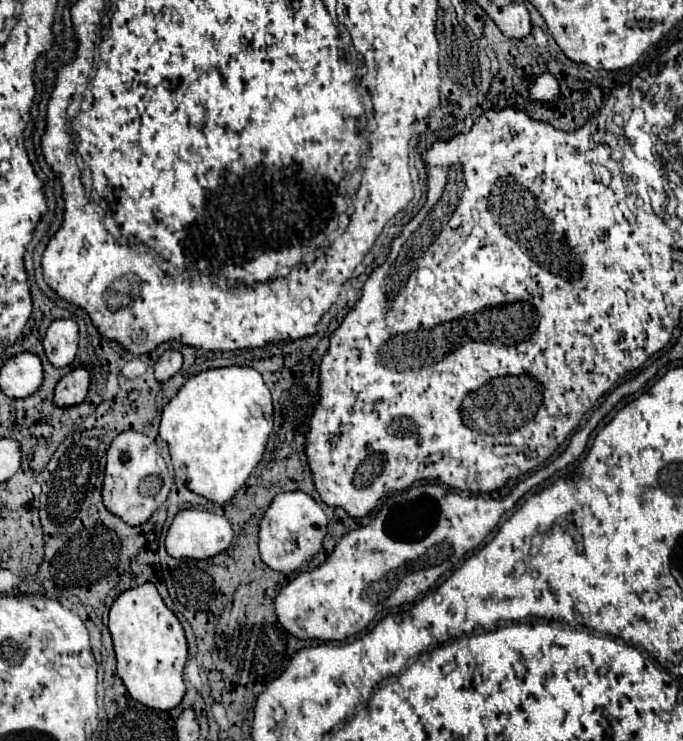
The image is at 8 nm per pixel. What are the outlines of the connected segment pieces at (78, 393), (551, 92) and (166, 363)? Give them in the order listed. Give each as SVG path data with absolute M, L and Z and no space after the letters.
M75 368L69 374L65 374L57 388L55 388L55 402L59 402L59 406L69 408L69 406L77 406L87 398L89 392L89 382L91 382L91 374L87 368Z
M553 74L537 76L537 80L531 86L531 98L539 102L549 102L559 98L559 82Z
M167 350L159 356L157 364L155 364L155 378L157 380L169 380L171 376L175 376L179 372L183 364L183 356L179 350Z

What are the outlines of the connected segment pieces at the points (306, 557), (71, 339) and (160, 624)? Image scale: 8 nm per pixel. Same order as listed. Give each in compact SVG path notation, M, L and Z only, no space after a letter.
M301 490L281 492L273 498L259 522L259 554L261 560L277 572L293 572L309 562L323 546L327 534L327 516L321 506Z
M55 320L43 340L49 362L57 368L65 368L73 362L79 346L79 326L73 320Z
M151 582L129 588L115 598L115 602L111 604L111 610L109 610L109 632L111 632L113 648L115 648L115 656L117 656L117 674L123 680L131 698L149 708L155 708L155 710L175 708L185 694L183 664L187 658L187 640L185 640L185 632L183 632L177 616L165 606L157 588Z

